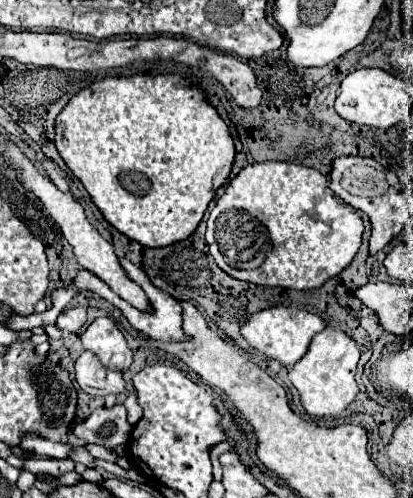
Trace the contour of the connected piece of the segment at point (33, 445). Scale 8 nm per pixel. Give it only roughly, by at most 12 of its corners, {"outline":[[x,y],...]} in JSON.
{"outline":[[32,433],[20,447],[48,457],[68,457],[72,443],[54,443]]}

